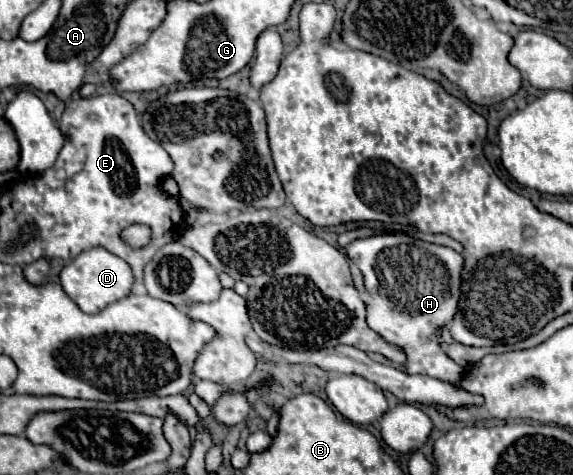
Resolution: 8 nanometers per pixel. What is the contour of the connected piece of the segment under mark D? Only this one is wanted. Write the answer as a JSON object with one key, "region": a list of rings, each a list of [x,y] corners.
{"region":[[[94,247],[90,251],[80,253],[74,261],[70,261],[60,271],[60,281],[62,281],[62,287],[68,293],[68,297],[84,313],[100,313],[110,303],[130,295],[132,283],[134,283],[134,275],[132,275],[130,265],[124,259],[120,259],[118,255],[114,255],[114,253],[110,253],[110,251],[102,249],[102,247]]]}

